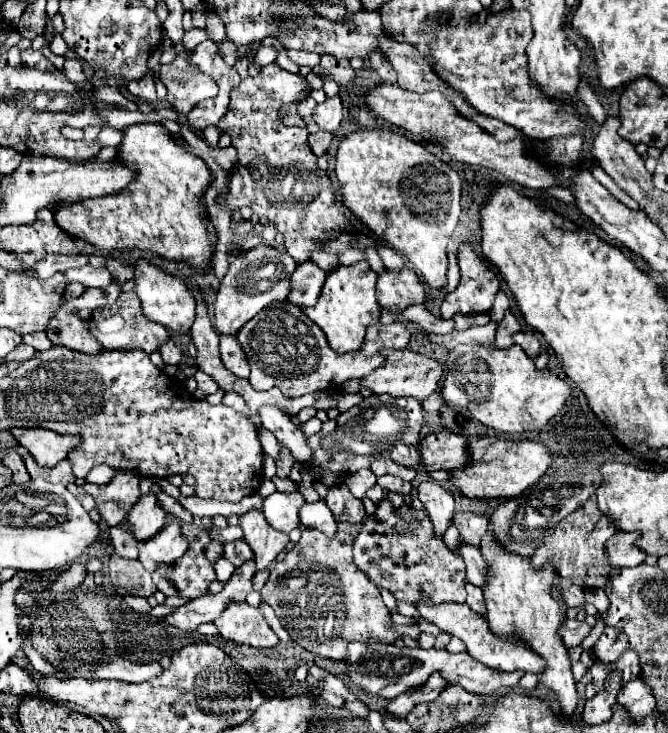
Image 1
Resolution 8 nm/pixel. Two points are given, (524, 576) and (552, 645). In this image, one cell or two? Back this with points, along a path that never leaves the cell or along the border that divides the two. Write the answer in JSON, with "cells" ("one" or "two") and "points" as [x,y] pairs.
{"cells":"one","points":[[539,609]]}

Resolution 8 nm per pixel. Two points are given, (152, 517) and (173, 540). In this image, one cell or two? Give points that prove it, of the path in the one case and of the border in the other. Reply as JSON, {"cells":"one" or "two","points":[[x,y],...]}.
{"cells":"two","points":[[139,544],[157,535],[157,532],[166,523],[166,515],[168,513]]}

